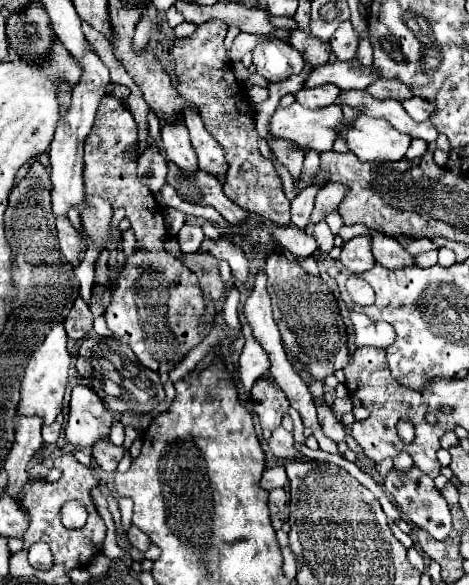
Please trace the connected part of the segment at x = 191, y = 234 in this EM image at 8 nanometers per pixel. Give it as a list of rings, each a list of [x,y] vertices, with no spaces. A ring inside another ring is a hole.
[[[185,224],[185,226],[181,228],[181,232],[177,234],[177,240],[179,240],[181,250],[183,250],[185,254],[193,254],[193,252],[197,252],[199,244],[203,242],[203,230],[201,230],[199,226]]]

